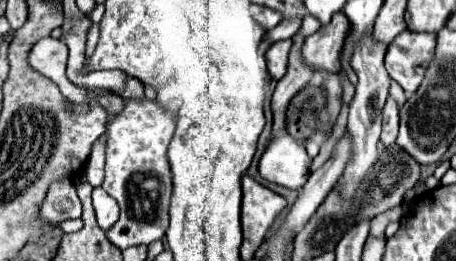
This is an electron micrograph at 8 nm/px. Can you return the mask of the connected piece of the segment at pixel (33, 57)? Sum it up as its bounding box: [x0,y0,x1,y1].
[29,37,85,103]

